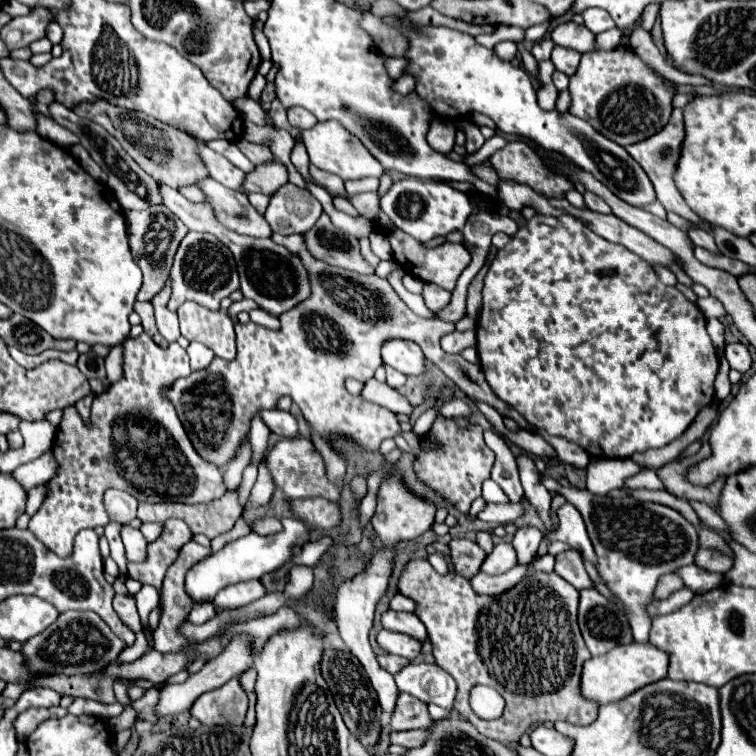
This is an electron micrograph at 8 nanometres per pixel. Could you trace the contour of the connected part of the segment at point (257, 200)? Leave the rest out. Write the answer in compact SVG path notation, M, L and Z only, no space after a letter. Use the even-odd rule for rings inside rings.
M250 193L248 199L250 199L250 203L254 205L254 209L256 209L260 215L264 215L264 211L266 211L270 199L268 199L266 195L262 195L262 193Z

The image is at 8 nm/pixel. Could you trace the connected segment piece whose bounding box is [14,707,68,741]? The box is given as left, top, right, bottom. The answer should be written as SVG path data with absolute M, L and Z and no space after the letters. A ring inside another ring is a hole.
M30 707L26 711L22 711L18 715L18 719L14 721L14 729L16 729L16 737L18 741L24 741L42 721L46 719L52 719L52 717L64 717L68 711L62 709L62 707L50 707L50 709L44 709L44 707Z

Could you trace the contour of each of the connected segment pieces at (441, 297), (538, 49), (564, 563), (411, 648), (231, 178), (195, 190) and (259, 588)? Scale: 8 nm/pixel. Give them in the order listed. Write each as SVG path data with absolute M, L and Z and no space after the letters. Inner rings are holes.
M424 283L422 297L424 297L424 303L430 311L440 311L442 307L448 305L450 291L444 291L442 287L436 287L434 283Z
M540 39L538 43L534 43L534 47L532 47L532 51L530 51L530 53L534 55L534 59L536 59L536 61L544 61L544 59L550 59L552 47L554 47L552 39Z
M566 551L566 553L560 553L556 555L556 567L554 571L566 579L568 583L572 583L578 591L584 589L584 587L592 587L592 581L582 565L582 559L576 551Z
M382 629L382 631L376 635L376 643L378 643L386 653L406 657L408 661L412 661L414 657L418 657L418 653L420 653L420 649L422 649L422 643L416 641L414 637L404 635L404 633L386 631L386 629Z
M198 143L200 147L200 155L208 167L208 173L212 179L216 179L218 183L222 183L224 187L232 189L232 191L242 191L244 189L240 187L240 183L244 183L244 171L240 171L238 167L234 167L228 159L224 159L220 153L212 151L208 145L202 145Z
M196 185L183 187L179 189L179 191L181 192L182 195L184 195L184 197L186 197L188 200L192 202L204 203L205 201L204 193Z
M248 579L244 583L224 587L224 591L220 591L220 595L216 595L214 605L218 605L218 607L244 607L264 595L266 595L266 589L260 583L260 579Z

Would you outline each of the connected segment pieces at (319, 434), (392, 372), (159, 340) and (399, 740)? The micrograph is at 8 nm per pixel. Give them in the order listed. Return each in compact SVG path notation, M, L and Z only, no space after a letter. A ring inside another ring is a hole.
M274 233L272 241L302 257L310 273L312 295L304 303L280 315L280 331L263 328L251 321L247 324L237 322L234 326L237 347L234 361L214 357L210 367L190 373L172 385L168 399L176 407L178 415L188 417L188 437L192 439L196 451L200 451L202 459L208 459L208 463L220 469L228 465L236 457L242 441L248 437L250 421L258 407L276 407L276 401L282 395L292 397L292 401L300 407L310 427L312 441L326 461L328 477L340 489L344 487L348 459L336 451L332 443L334 437L350 439L364 451L376 451L384 439L396 435L402 435L411 447L417 447L419 438L413 431L402 431L392 411L354 397L344 387L348 377L360 381L374 377L374 371L382 365L380 347L386 339L394 337L418 343L426 359L438 365L440 371L460 391L464 391L470 401L484 401L502 417L514 419L520 429L534 431L526 419L518 415L518 411L492 393L478 365L464 361L460 355L446 355L440 349L440 337L452 333L454 323L418 317L406 307L386 279L376 275L366 277L318 261L304 247L304 235L284 237Z
M386 365L386 383L388 383L390 387L394 387L394 389L398 389L398 387L402 387L402 385L406 383L406 375Z
M136 301L134 303L134 311L140 315L142 319L142 327L144 327L144 333L148 333L156 345L160 347L168 347L168 341L158 333L158 327L156 327L156 321L154 321L154 307L152 303L140 303Z
M416 729L416 731L402 731L402 733L390 733L390 741L396 745L404 745L408 749L412 747L420 747L420 743L424 743L424 739L428 739L428 731L426 729Z

